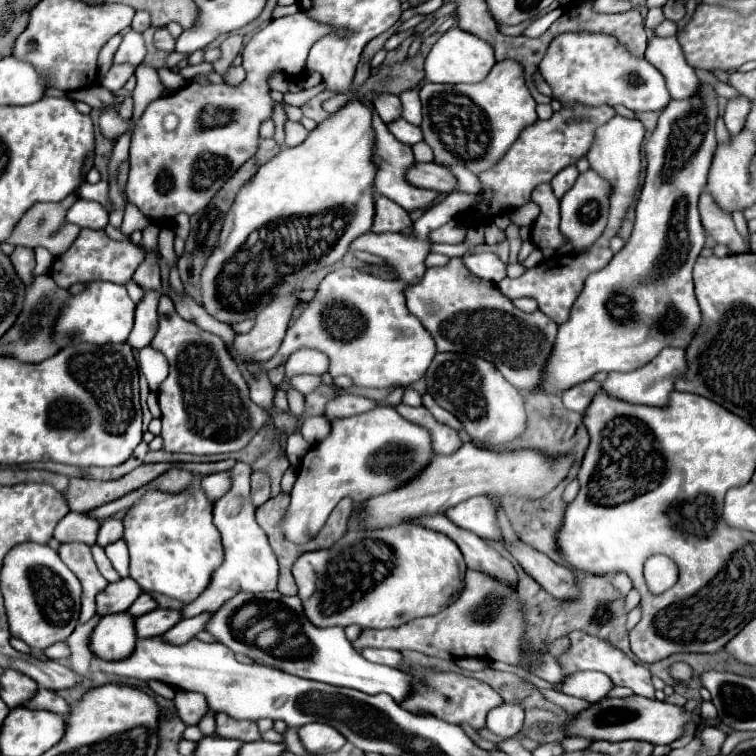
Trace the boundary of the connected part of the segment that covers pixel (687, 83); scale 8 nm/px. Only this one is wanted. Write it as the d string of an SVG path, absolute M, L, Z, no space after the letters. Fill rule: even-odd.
M654 37L648 43L646 59L664 75L672 99L690 99L698 93L702 81L696 77L694 67L686 63L676 37Z

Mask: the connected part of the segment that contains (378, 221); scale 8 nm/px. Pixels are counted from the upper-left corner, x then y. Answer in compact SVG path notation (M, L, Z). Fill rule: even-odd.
M374 193L374 207L376 207L374 225L372 225L374 233L402 231L404 227L412 225L410 217L408 217L408 211L402 209L398 203L390 201L388 197L380 195L380 193Z

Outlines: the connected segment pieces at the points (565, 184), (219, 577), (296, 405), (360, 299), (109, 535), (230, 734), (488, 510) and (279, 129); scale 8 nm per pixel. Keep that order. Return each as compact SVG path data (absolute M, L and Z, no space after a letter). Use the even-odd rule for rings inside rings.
M576 165L564 167L564 169L562 169L560 173L556 173L556 177L552 179L552 189L554 189L554 193L556 193L558 197L562 197L562 195L574 185L576 177L578 177L578 169L576 169Z
M236 463L230 469L232 489L220 501L214 503L214 525L218 527L218 531L222 535L222 545L224 545L226 557L224 557L224 563L214 571L204 593L200 593L200 597L196 597L192 603L188 603L180 609L182 617L196 617L204 611L214 613L224 601L228 601L228 597L234 597L238 591L258 593L258 591L276 589L278 563L268 545L266 533L260 529L260 525L254 519L256 507L250 501L250 473L252 473L250 465Z
M290 387L286 393L288 393L288 401L290 401L290 413L300 415L300 411L304 409L304 395L300 391L296 391L294 387Z
M340 267L328 273L316 297L304 307L294 325L288 327L278 353L266 361L264 367L274 369L286 363L288 355L296 349L312 347L328 355L328 373L332 377L346 375L356 387L386 389L416 383L432 363L436 345L432 335L408 311L404 297L406 287L408 283L402 279L380 279L352 267Z
M118 517L104 519L102 521L102 527L98 531L98 545L106 547L106 545L118 541L122 537L122 533L124 533L124 525L122 525L122 521Z
M216 713L216 731L218 737L238 739L238 737L260 737L256 721L240 721L232 719L226 713ZM242 733L258 733L258 735L242 735Z
M472 497L456 505L456 509L448 509L446 517L482 539L502 539L502 531L498 527L498 505L490 497Z
M283 102L275 104L272 119L275 123L274 139L278 144L283 144L285 140L284 125L287 120Z

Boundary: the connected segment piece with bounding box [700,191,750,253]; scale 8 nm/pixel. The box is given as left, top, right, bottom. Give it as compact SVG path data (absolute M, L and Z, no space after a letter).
M710 193L700 195L700 217L706 231L706 237L712 237L716 243L726 245L732 253L748 253L750 245L734 227L732 215L724 213L720 207L716 207Z

